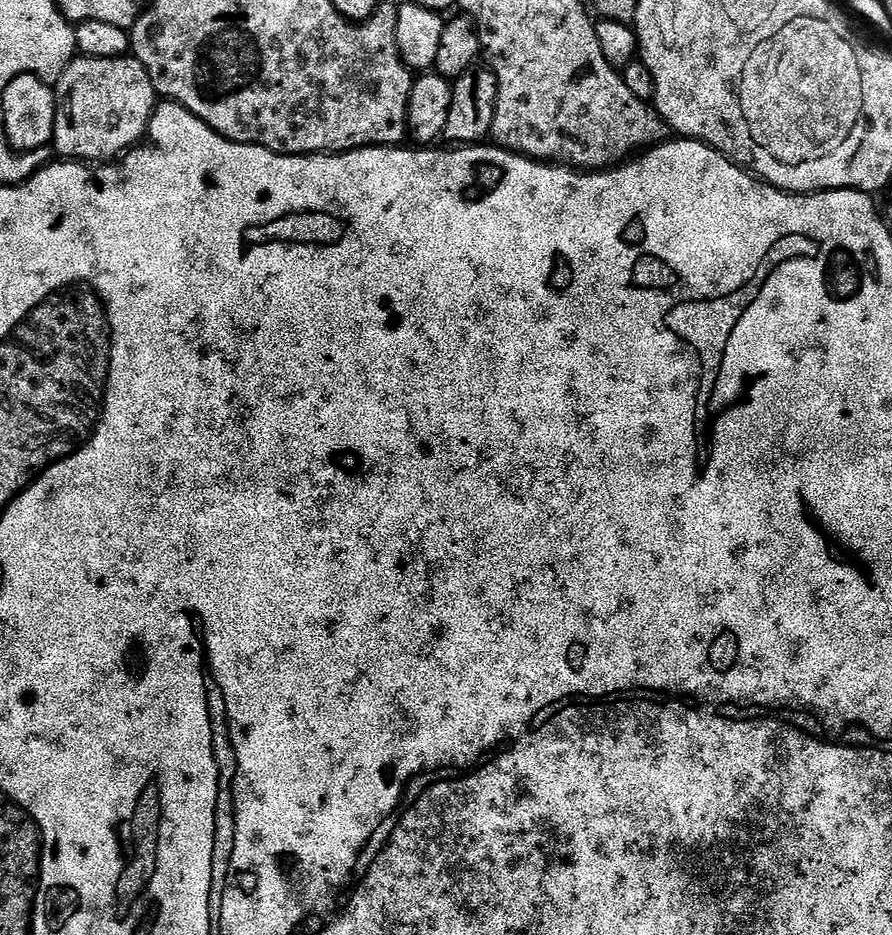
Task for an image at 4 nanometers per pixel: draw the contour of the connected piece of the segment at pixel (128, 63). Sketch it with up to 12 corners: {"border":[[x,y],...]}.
{"border":[[135,58],[73,59],[55,85],[57,157],[112,162],[158,97]]}

